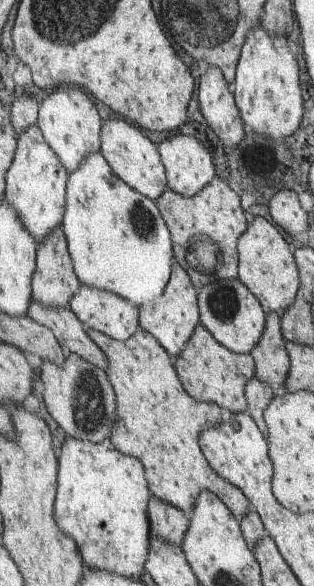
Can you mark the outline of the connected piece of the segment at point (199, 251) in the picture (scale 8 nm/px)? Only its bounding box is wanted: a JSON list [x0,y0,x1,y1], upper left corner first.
[156,176,251,290]

